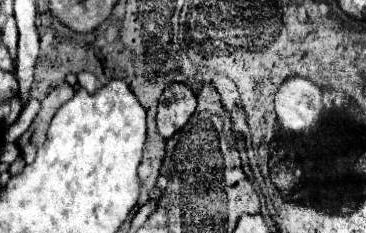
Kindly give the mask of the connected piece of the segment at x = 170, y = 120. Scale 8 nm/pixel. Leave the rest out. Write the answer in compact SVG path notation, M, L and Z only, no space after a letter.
M171 82L159 98L159 108L157 108L159 134L165 140L169 140L175 132L179 132L187 124L195 108L197 108L197 94L191 90L191 86L185 86L181 82Z

